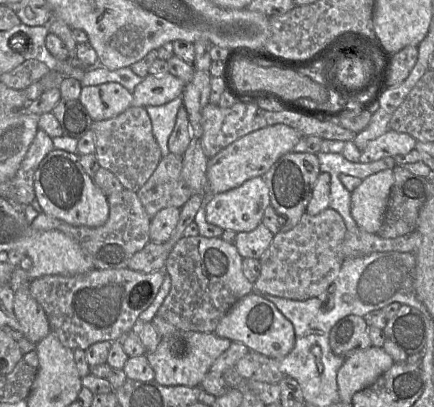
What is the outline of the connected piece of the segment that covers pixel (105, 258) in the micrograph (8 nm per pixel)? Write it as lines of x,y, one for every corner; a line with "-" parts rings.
124,188
118,194
107,196
107,201
109,217
105,224
99,227
74,226
43,212
38,214
31,225
42,231
59,230
77,241
91,258
94,269
126,268
132,256
151,241
149,237
151,218
145,211
137,192

